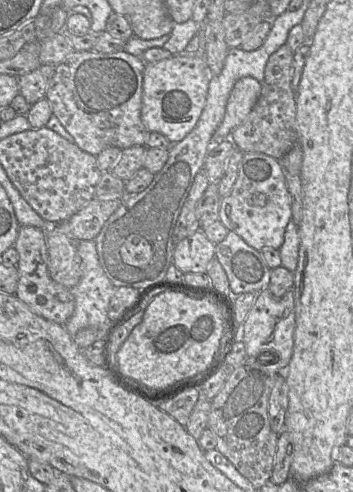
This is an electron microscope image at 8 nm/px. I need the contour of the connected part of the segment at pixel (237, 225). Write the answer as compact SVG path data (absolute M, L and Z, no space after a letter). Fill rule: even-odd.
M244 153L235 183L230 193L221 199L219 220L251 247L263 251L281 247L286 226L291 219L291 195L281 163L263 153Z

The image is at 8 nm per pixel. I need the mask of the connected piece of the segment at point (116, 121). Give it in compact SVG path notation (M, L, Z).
M74 51L54 66L45 98L54 116L83 151L97 156L107 147L145 146L149 132L141 119L145 63L125 51Z

